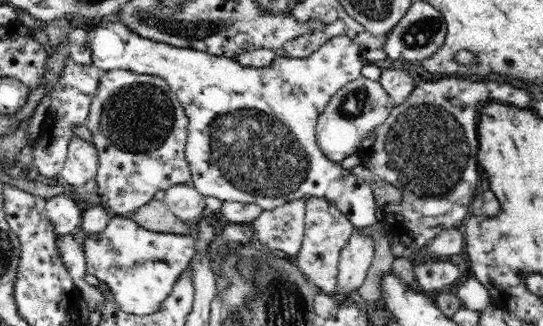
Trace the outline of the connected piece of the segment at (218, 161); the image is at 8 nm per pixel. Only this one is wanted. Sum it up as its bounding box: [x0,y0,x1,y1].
[88,21,389,236]

